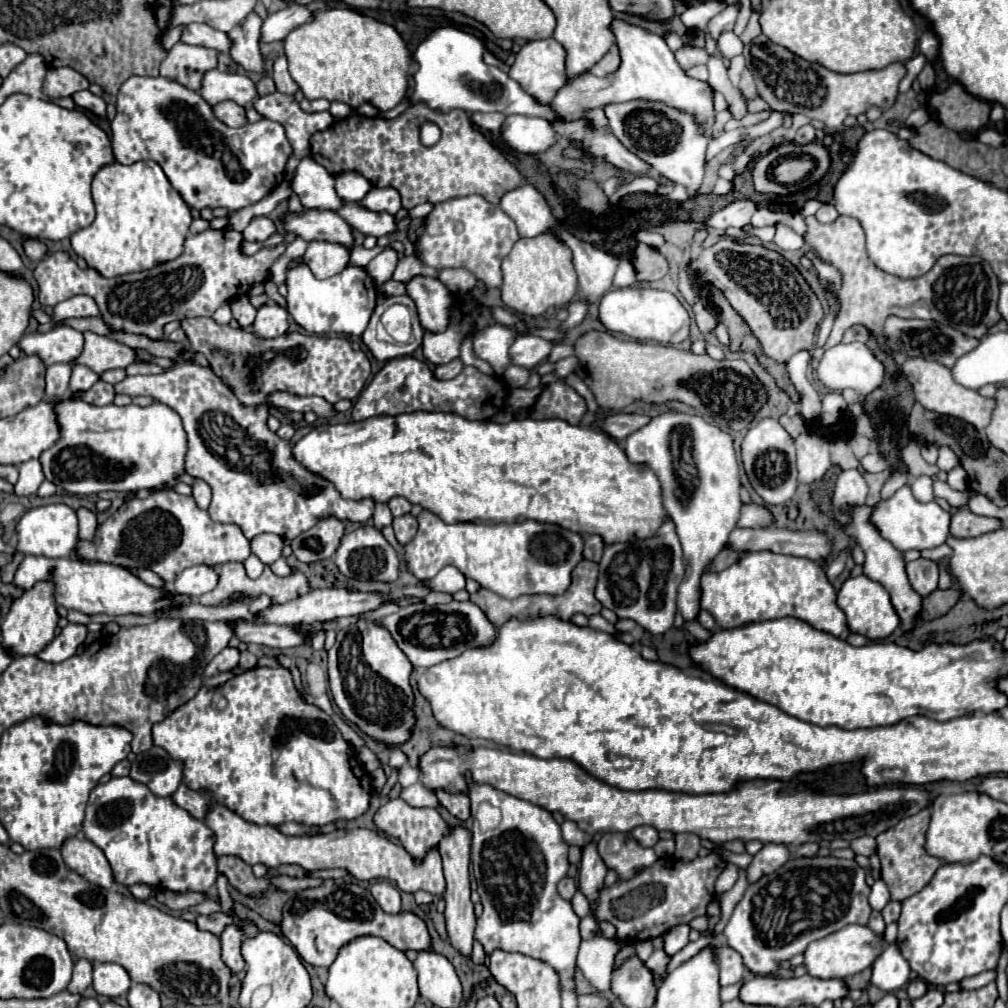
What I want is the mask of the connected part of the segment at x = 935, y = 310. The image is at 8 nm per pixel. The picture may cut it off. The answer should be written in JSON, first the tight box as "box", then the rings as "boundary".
{"box":[803,216,1001,348],"boundary":[[[815,216],[805,218],[807,232],[803,240],[807,246],[819,254],[819,258],[841,272],[841,312],[833,324],[833,330],[823,348],[831,348],[841,342],[845,330],[851,326],[865,326],[871,334],[883,336],[883,324],[887,316],[899,318],[923,318],[935,320],[945,326],[953,326],[971,338],[983,338],[991,326],[1001,320],[997,310],[999,300],[999,278],[993,274],[991,266],[983,258],[965,256],[945,256],[921,278],[903,280],[883,270],[877,270],[869,256],[865,254],[865,234],[855,218],[839,216],[833,224],[821,224]]]}

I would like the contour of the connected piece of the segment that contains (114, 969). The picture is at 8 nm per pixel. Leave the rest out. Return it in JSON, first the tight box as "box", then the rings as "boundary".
{"box":[93,962,131,996],"boundary":[[[95,962],[93,964],[93,988],[97,994],[101,996],[121,996],[129,990],[131,982],[129,982],[129,974],[125,974],[125,970],[121,970],[121,966],[117,964],[103,964],[103,962]]]}

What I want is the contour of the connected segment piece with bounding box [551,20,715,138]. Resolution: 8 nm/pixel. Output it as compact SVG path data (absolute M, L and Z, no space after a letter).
M613 20L613 32L617 38L617 46L621 50L621 66L617 72L597 78L597 76L581 76L569 80L551 102L551 112L557 120L573 122L579 120L583 110L615 104L615 102L629 102L629 100L649 100L649 102L663 102L679 112L691 114L703 134L713 138L713 124L715 124L715 108L713 108L713 90L707 82L689 78L687 72L677 64L673 52L665 44L661 36L649 34L645 28L631 26L621 20Z

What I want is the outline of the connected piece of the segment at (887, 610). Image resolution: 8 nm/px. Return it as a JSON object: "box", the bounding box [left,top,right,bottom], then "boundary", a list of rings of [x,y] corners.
{"box":[837,574,901,640],"boundary":[[[861,574],[857,578],[849,578],[841,586],[841,590],[837,594],[837,604],[839,604],[839,608],[847,616],[849,630],[855,632],[855,634],[867,636],[869,640],[883,640],[883,638],[887,638],[901,624],[899,614],[895,612],[891,600],[889,600],[887,590],[879,582],[869,580],[865,574]]]}

